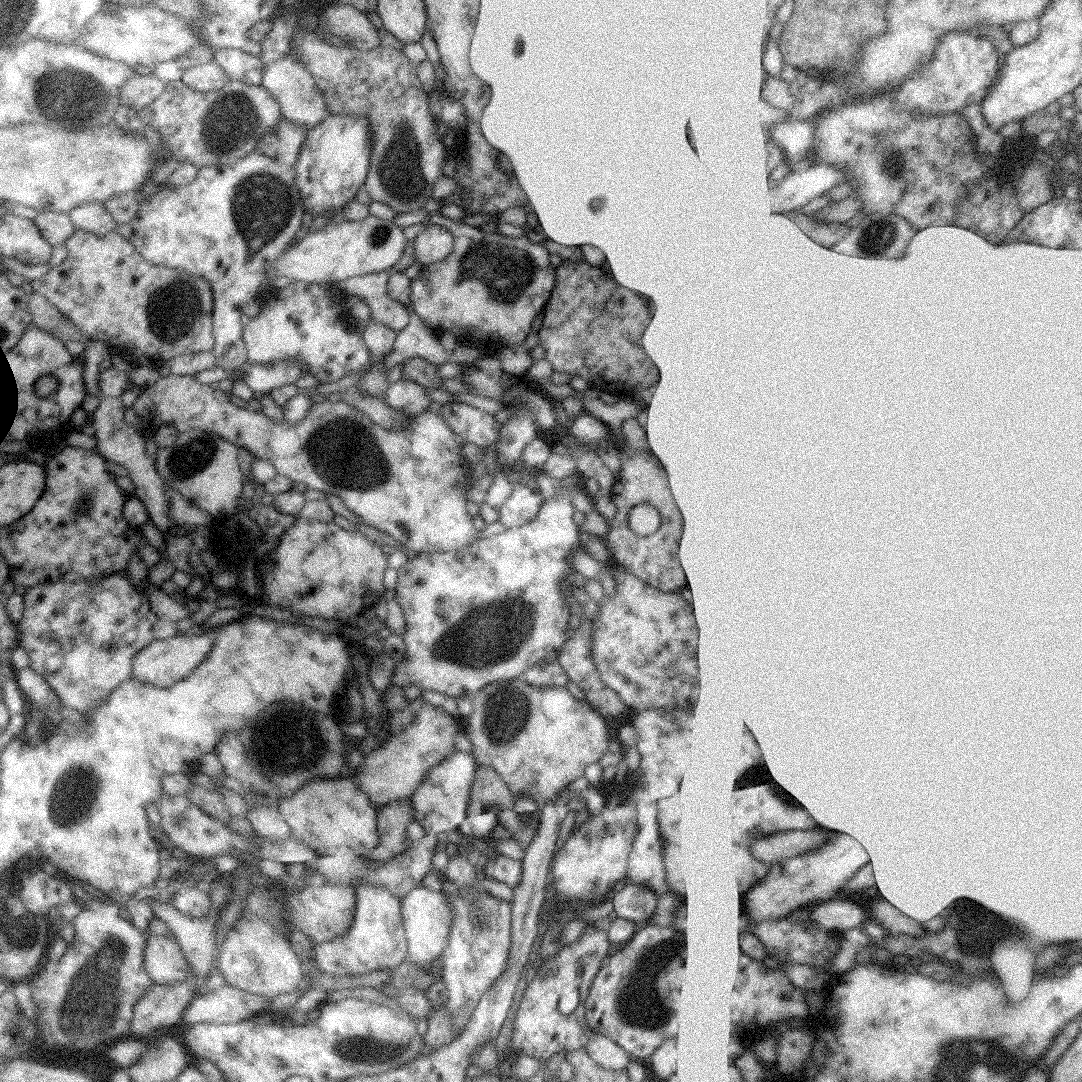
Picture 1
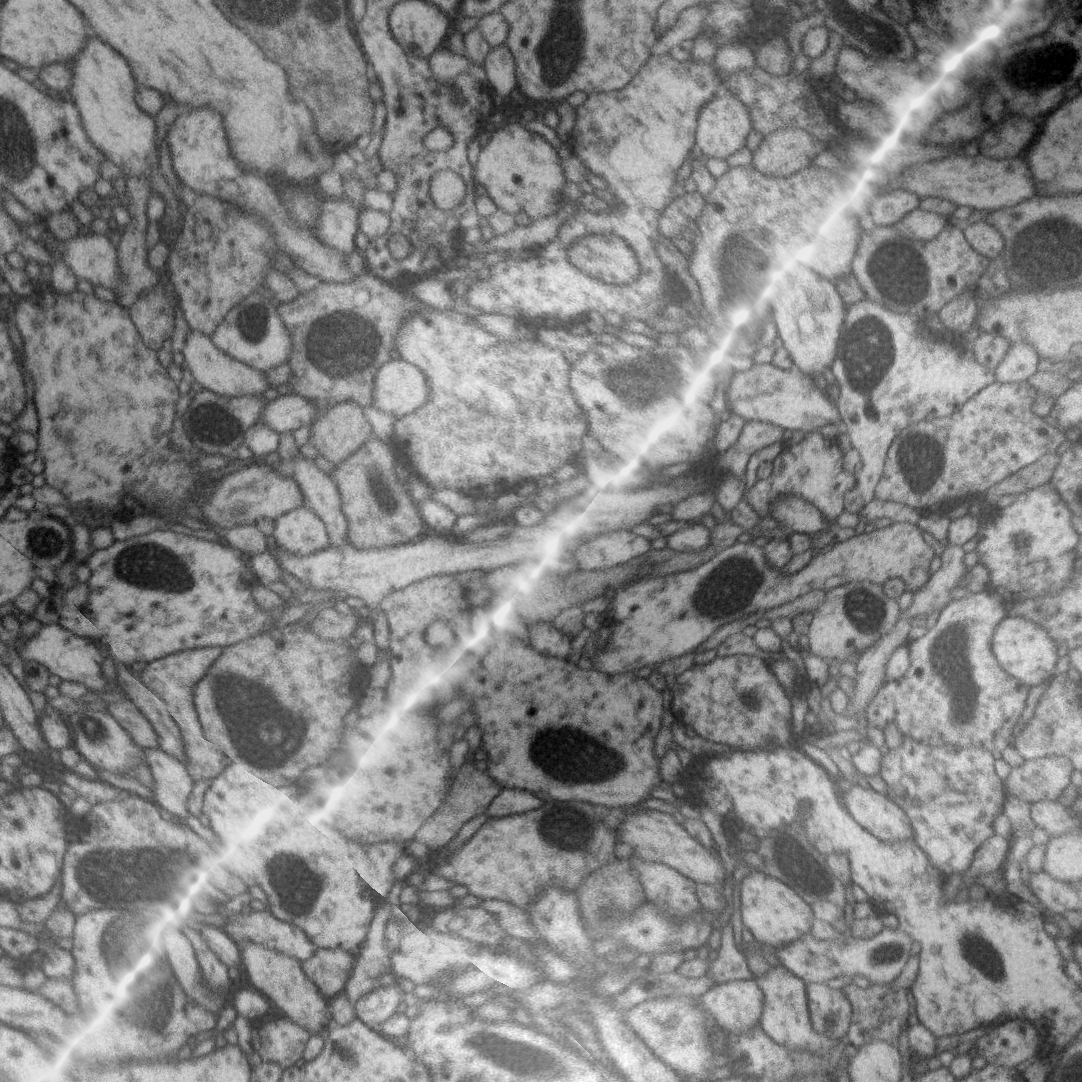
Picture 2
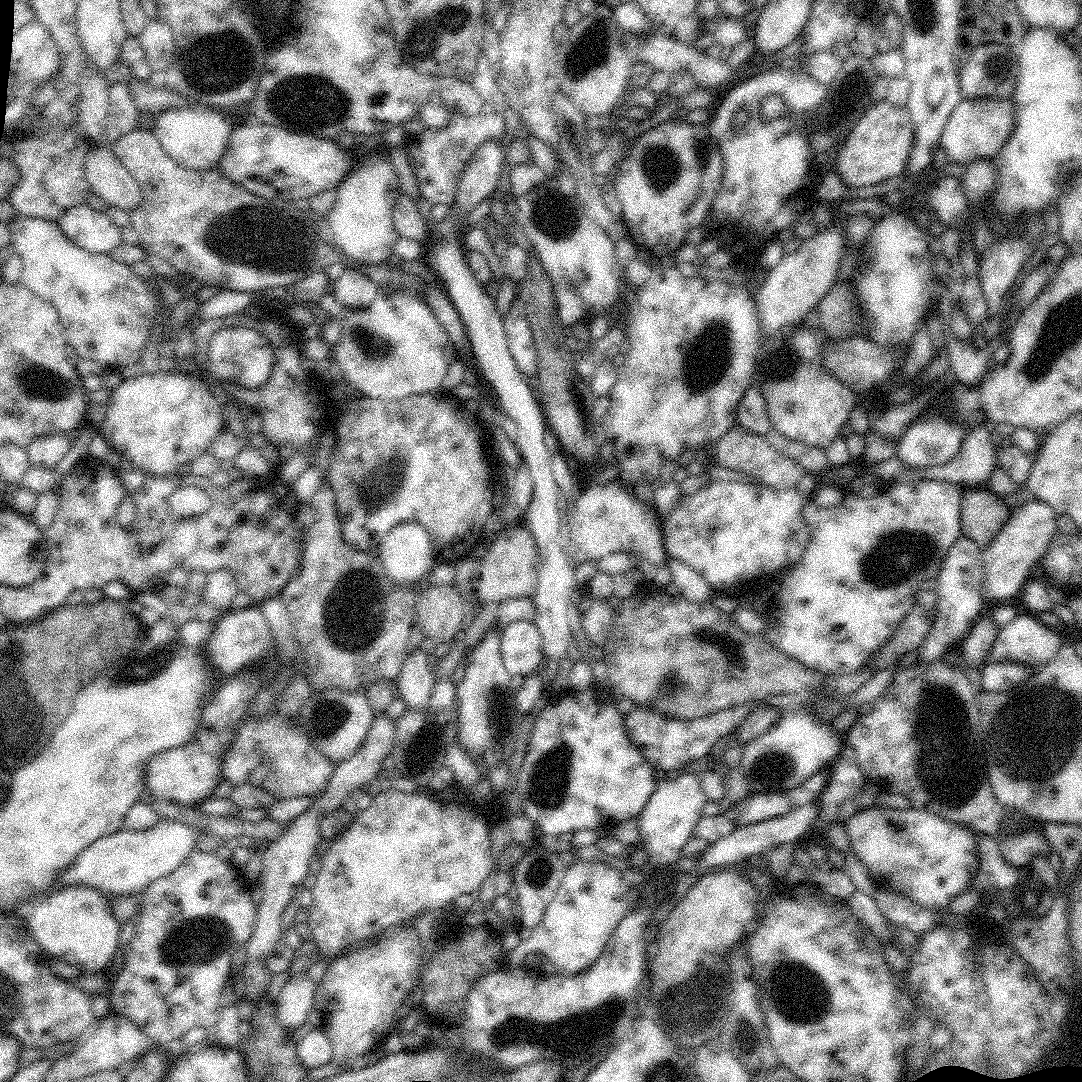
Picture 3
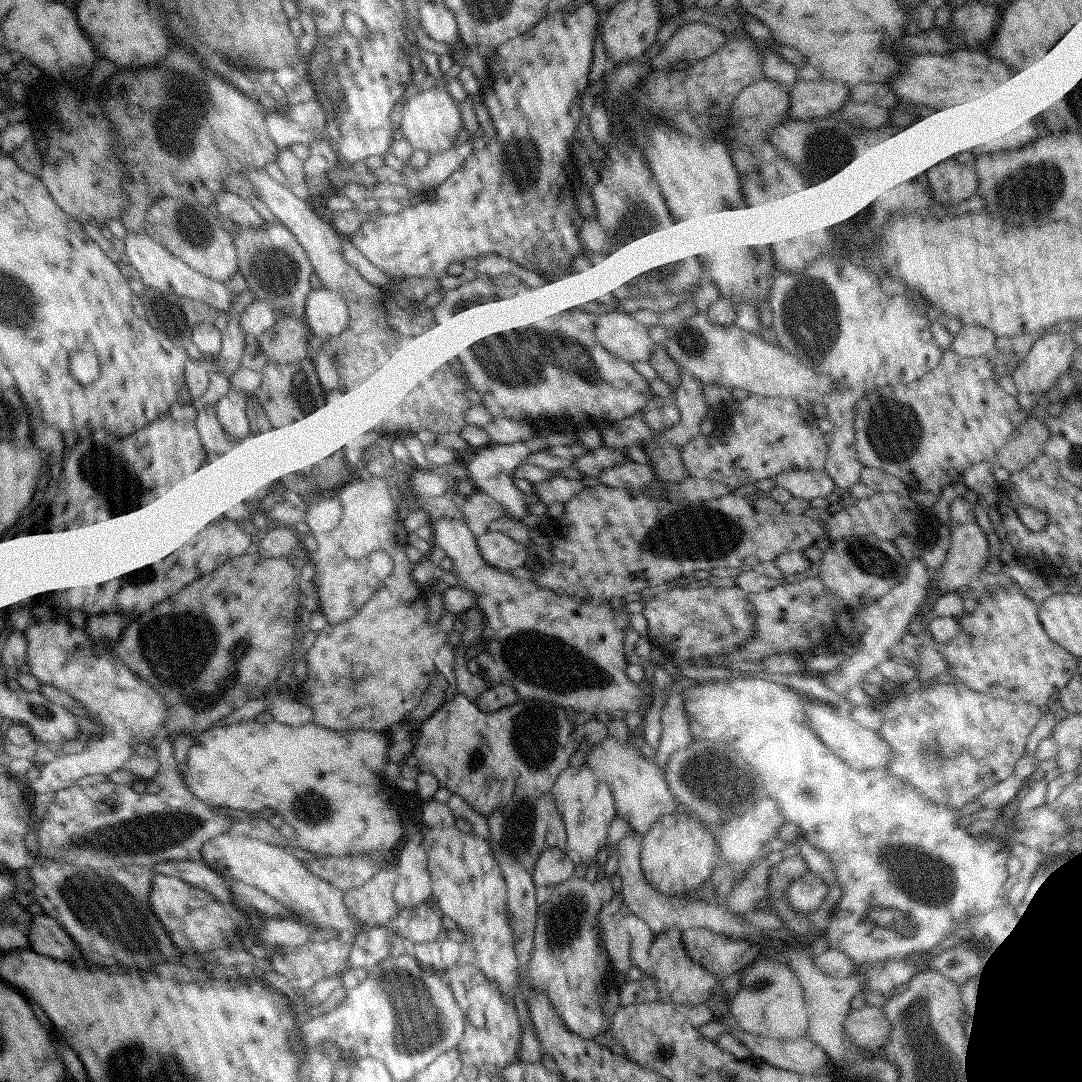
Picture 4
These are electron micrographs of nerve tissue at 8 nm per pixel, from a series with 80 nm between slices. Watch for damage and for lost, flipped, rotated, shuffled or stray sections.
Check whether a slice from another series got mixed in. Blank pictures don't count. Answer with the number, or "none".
none

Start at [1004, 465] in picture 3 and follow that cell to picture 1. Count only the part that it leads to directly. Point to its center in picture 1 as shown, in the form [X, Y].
[634, 902]

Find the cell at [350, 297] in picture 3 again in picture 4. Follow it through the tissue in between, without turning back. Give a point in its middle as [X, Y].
[624, 337]

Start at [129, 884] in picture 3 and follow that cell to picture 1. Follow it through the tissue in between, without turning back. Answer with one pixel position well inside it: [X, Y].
[1036, 74]

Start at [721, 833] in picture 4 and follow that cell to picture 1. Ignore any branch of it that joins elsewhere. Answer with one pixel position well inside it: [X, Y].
[232, 754]

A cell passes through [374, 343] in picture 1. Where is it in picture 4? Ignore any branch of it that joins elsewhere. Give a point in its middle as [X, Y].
[687, 399]

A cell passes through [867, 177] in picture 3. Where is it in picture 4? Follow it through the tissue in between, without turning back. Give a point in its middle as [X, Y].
[675, 853]

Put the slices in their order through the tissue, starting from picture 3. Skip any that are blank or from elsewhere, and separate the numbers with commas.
3, 2, 1, 4

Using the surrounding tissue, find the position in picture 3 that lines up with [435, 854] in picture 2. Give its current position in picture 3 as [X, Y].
[807, 466]

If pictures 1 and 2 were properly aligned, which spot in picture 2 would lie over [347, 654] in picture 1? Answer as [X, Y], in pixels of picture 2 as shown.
[720, 772]

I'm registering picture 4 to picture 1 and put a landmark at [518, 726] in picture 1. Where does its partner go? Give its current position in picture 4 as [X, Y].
[520, 748]

